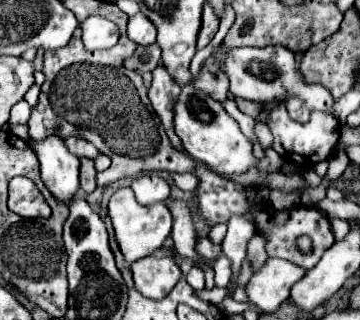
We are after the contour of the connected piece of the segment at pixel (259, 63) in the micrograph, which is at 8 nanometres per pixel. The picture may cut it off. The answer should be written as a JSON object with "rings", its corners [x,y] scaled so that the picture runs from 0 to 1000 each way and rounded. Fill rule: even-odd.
{"rings":[[[744,141],[744,147],[661,147],[633,159],[633,184],[617,203],[639,241],[639,291],[667,309],[717,322],[789,322],[794,347],[817,378],[850,384],[872,341],[928,359],[928,303],[917,278],[889,259],[850,259],[828,216],[822,178],[800,147]]]}

